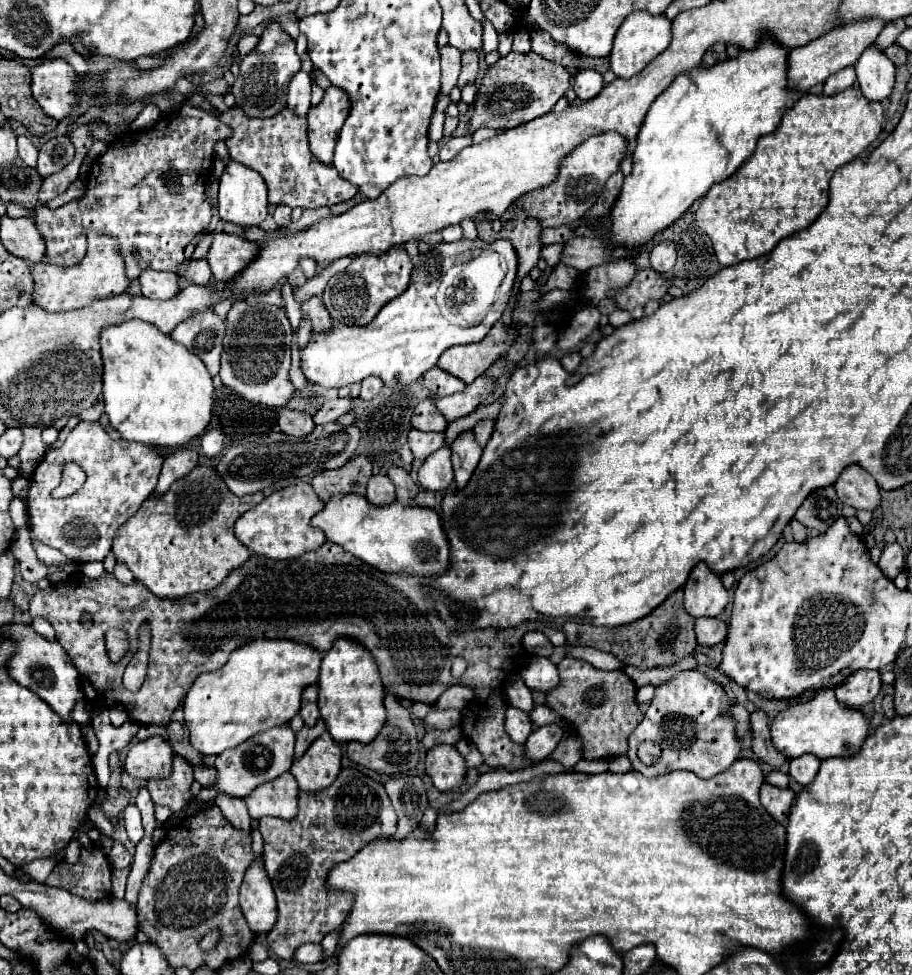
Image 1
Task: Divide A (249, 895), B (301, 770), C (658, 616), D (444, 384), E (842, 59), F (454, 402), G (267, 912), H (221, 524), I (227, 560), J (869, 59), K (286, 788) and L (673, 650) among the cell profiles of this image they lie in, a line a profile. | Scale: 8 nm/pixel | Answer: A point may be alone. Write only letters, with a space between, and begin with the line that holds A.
A G
B
C L
D
E
F
H I
J
K

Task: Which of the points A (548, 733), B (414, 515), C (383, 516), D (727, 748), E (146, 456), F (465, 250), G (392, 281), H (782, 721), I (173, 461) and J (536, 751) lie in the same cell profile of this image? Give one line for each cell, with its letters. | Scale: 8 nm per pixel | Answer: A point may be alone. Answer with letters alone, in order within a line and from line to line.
A J
B C
D
E
F
G
H
I

